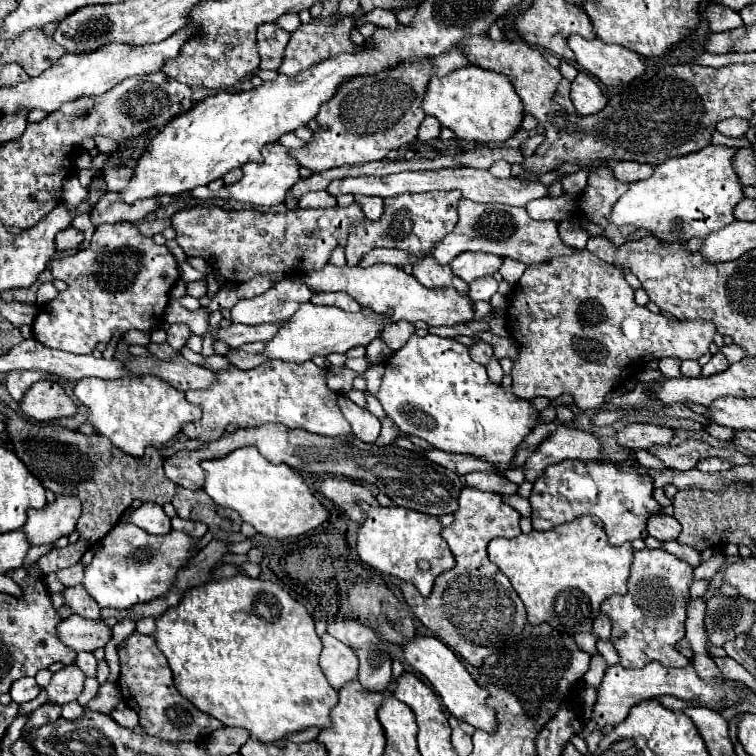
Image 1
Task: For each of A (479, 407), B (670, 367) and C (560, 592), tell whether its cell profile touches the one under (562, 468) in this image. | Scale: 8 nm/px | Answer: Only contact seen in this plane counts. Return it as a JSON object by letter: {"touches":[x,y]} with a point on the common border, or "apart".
{"A":"apart","B":"apart","C":{"touches":[591,515]}}

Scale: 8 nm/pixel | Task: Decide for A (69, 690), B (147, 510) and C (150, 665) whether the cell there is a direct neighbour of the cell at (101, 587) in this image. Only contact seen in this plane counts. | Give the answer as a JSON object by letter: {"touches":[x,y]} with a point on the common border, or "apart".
{"A":"apart","B":{"touches":[146,530]},"C":"apart"}

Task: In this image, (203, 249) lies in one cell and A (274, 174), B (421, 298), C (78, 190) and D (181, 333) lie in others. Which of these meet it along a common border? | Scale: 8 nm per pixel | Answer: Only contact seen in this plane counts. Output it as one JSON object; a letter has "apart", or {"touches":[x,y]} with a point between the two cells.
{"A":{"touches":[255,207]},"B":{"touches":[313,268]},"C":"apart","D":"apart"}

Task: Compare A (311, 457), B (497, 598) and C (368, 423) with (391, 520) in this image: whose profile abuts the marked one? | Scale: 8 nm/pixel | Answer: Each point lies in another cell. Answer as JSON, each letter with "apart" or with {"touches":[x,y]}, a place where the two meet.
{"A":{"touches":[416,510]},"B":{"touches":[439,574]},"C":"apart"}

